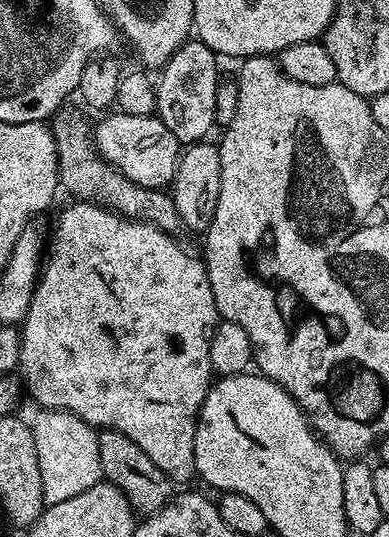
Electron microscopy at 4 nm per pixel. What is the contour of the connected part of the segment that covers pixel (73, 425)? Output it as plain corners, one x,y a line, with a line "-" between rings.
42,409
37,413
39,415
32,419
32,426
40,465
42,496
47,504
68,501
68,497
77,497
79,493
92,489
92,485
103,478
98,431
70,411

